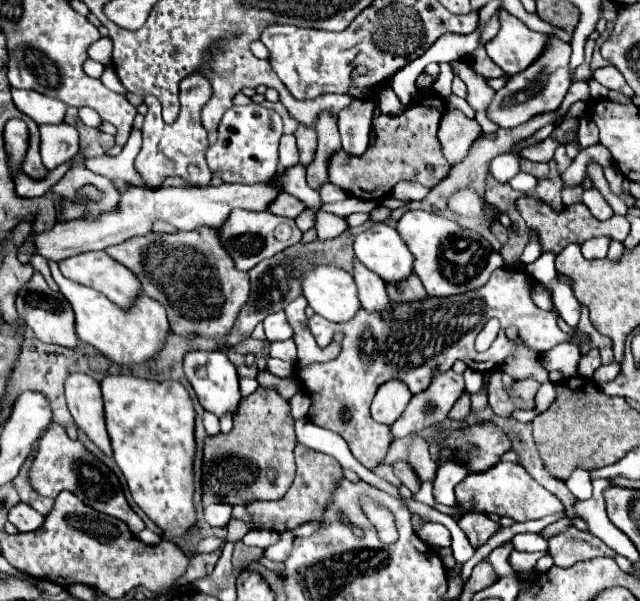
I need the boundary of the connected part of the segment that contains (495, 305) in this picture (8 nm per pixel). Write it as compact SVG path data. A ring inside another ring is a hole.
M500 267L496 269L488 283L476 291L454 295L454 297L428 297L416 303L394 303L394 309L376 315L364 309L348 323L332 323L320 315L314 315L308 325L316 341L330 341L334 333L342 333L342 353L330 363L298 365L296 379L302 389L310 395L312 407L308 419L318 427L336 431L342 435L352 451L352 455L366 467L376 469L390 443L394 441L392 429L388 425L376 423L370 415L370 403L378 387L390 379L402 379L406 385L420 385L424 391L430 383L432 371L448 371L456 359L462 359L474 371L492 371L504 365L504 361L516 353L516 341L508 339L506 327L514 325L520 331L520 343L536 353L546 353L558 343L576 343L578 347L588 343L588 335L582 331L564 333L558 327L558 311L552 305L550 311L536 307L532 301L532 277L522 269ZM490 317L502 321L500 333L486 353L474 349L474 339Z

